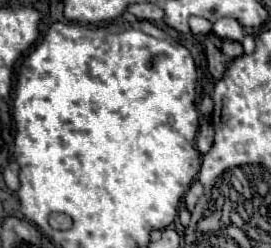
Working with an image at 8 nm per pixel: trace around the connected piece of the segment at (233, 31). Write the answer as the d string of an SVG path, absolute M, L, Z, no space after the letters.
M220 18L212 24L212 34L218 36L220 40L234 40L234 42L242 42L244 38L244 30L242 26L232 20L232 18Z

